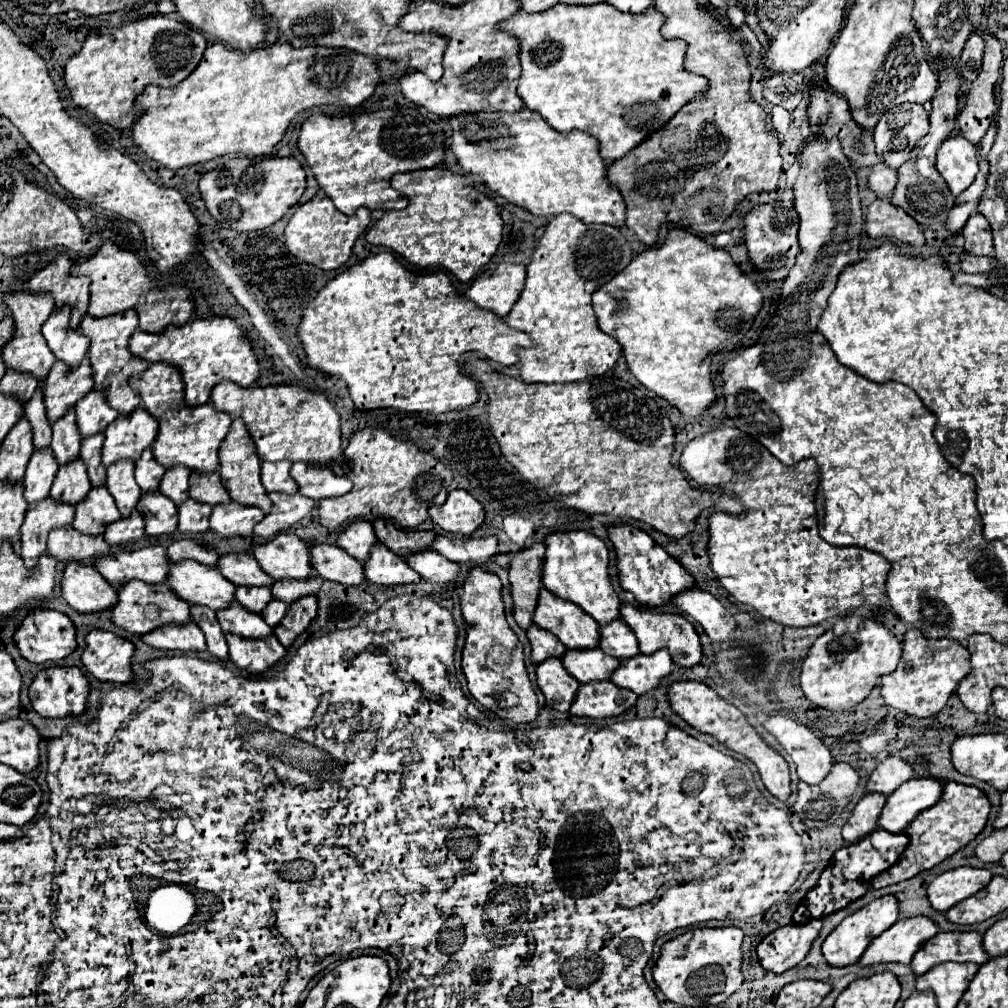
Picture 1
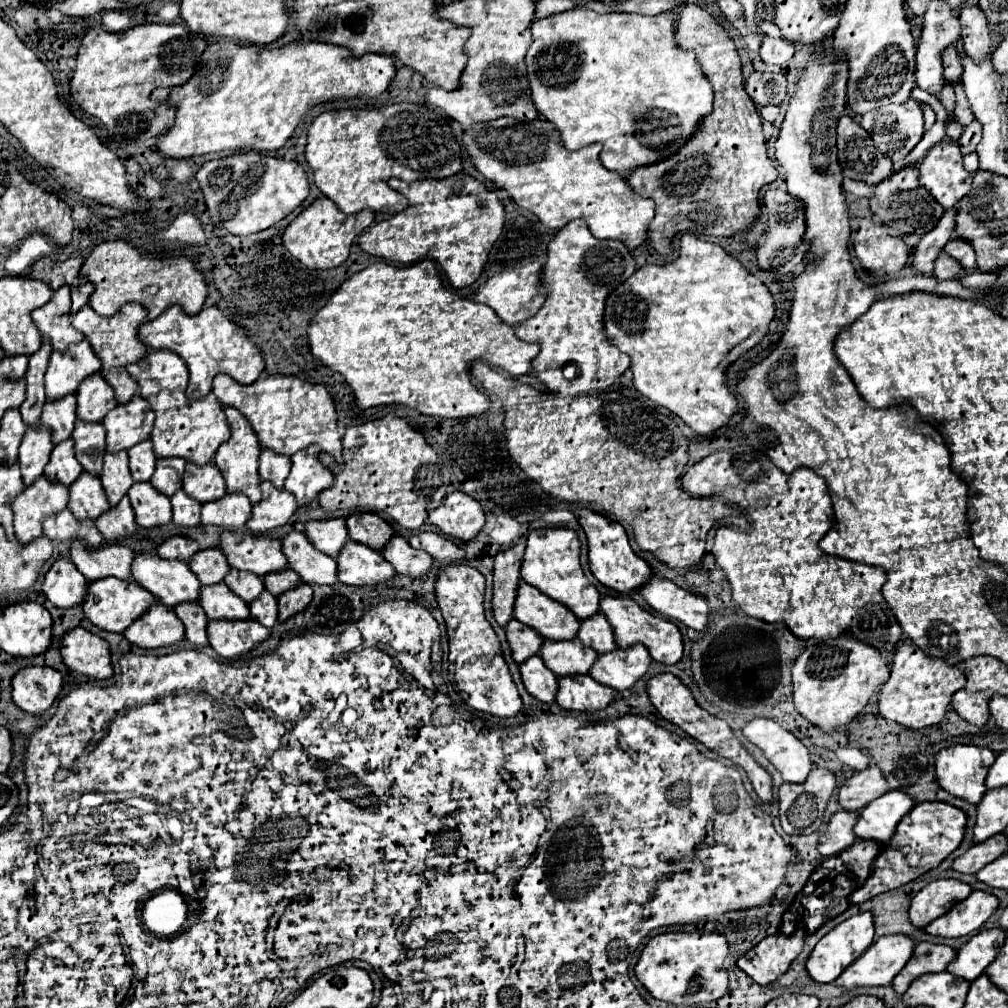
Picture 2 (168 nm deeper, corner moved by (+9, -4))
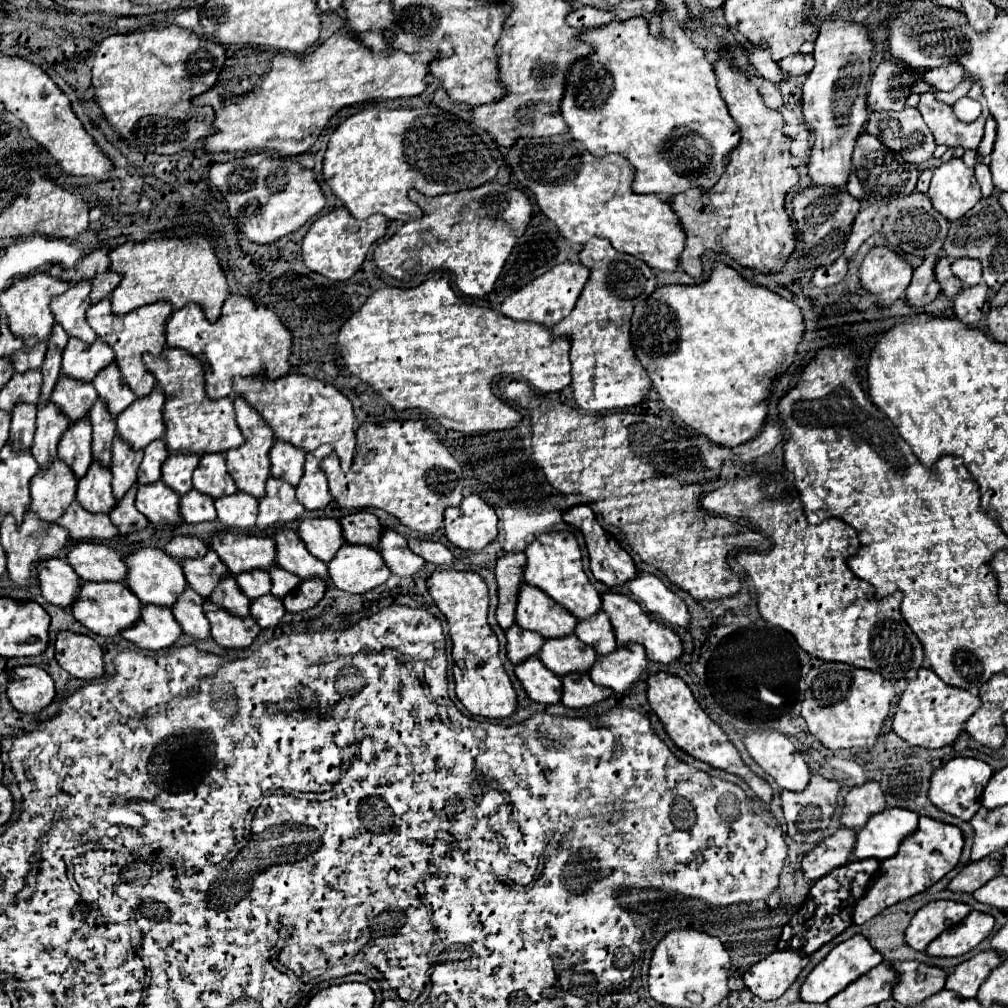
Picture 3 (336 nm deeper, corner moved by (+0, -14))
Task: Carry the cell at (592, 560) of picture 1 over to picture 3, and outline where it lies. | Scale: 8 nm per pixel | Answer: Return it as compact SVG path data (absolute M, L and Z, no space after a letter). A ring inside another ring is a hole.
M554 531L536 537L526 547L526 555L528 555L528 563L524 569L524 579L528 585L542 589L548 597L552 597L556 603L566 607L580 621L596 615L602 609L602 597L598 595L598 591L584 573L582 553L576 537L570 531Z

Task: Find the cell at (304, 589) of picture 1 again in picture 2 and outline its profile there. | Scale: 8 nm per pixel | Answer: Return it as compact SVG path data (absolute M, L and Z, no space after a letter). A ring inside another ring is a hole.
M283 569L283 573L269 573L267 577L263 577L263 583L265 583L265 589L269 593L279 597L279 593L285 593L285 591L297 587L301 583L301 579L295 571Z

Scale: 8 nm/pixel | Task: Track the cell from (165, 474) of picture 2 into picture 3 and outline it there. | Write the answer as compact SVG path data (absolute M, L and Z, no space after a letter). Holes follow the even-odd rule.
M170 455L162 467L162 481L180 497L192 491L192 473L198 465L196 455Z

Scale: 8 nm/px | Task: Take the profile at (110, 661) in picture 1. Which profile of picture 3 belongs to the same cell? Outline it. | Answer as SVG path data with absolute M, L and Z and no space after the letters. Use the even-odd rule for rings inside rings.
M58 633L56 637L56 661L62 669L78 679L98 679L104 675L104 653L100 645L88 635Z

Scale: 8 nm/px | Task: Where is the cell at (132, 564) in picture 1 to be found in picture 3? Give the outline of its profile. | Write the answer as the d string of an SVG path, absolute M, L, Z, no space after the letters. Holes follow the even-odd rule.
M92 541L76 543L68 553L68 563L74 567L74 571L80 575L82 581L120 583L128 575L126 563L112 547L102 543L92 543Z

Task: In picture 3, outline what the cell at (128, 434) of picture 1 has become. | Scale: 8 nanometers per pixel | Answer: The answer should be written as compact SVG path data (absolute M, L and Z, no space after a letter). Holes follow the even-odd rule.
M154 389L150 395L136 399L128 411L120 413L116 419L118 435L132 449L144 449L152 441L164 435L164 419L162 419L164 395L160 389Z

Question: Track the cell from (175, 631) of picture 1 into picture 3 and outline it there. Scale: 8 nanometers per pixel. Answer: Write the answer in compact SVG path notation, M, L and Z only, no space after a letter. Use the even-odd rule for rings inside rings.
M144 605L140 623L136 623L136 627L130 627L128 631L122 631L122 637L126 641L134 643L140 649L150 649L150 651L168 649L178 641L180 635L182 627L174 619L170 609L148 607L148 605Z

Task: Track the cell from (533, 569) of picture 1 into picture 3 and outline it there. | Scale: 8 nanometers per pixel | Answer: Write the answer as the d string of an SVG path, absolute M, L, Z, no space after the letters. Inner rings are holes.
M502 553L498 557L496 579L498 579L500 603L498 603L496 619L504 631L514 625L518 589L520 589L520 581L524 579L524 565L526 565L524 553Z

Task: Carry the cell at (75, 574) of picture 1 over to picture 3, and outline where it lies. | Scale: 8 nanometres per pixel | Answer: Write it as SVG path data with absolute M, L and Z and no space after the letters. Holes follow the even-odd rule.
M46 559L44 563L40 563L38 581L44 599L62 609L74 605L82 587L82 579L62 559Z

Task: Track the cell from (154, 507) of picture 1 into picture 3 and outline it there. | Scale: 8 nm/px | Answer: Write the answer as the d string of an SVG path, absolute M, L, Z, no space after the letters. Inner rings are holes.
M154 483L152 487L138 487L136 507L148 517L152 525L178 523L178 503L180 495L172 495L172 491L168 491L168 487L164 487L162 483Z

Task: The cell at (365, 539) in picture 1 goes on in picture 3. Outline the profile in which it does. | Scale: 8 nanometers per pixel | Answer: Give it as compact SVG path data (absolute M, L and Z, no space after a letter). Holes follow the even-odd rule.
M304 519L298 527L300 539L304 539L308 551L322 559L324 563L330 563L338 549L346 543L342 535L342 527L336 519Z

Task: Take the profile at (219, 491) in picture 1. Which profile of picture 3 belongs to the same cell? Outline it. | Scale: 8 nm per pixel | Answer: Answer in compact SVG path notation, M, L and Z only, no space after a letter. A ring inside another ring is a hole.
M204 455L204 459L200 459L194 471L194 489L212 499L236 493L236 485L226 471L224 455Z

